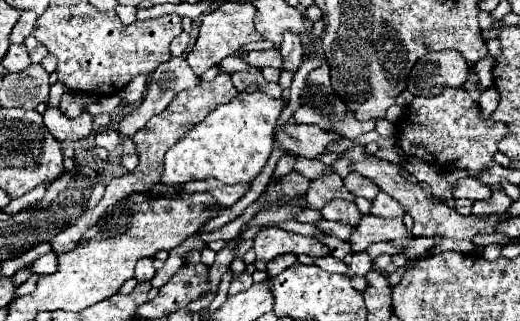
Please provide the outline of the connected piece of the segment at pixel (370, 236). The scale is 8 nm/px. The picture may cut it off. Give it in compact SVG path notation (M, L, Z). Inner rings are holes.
M365 214L357 230L351 234L349 244L353 252L363 252L375 242L387 242L395 248L405 248L413 240L413 234L407 230L401 218L379 218L373 214Z

